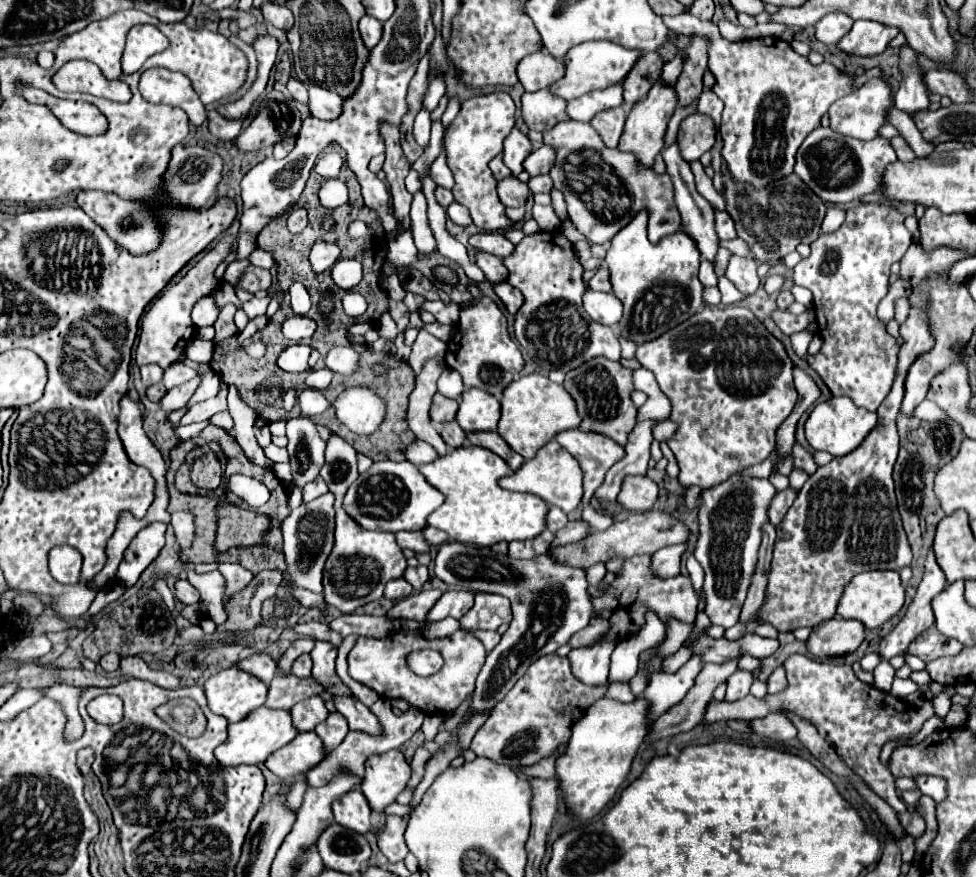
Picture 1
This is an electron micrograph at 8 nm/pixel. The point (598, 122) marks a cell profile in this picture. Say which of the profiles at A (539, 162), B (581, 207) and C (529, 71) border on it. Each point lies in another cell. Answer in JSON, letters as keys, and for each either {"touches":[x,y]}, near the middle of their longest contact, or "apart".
{"A":"apart","B":{"touches":[601,137]},"C":"apart"}

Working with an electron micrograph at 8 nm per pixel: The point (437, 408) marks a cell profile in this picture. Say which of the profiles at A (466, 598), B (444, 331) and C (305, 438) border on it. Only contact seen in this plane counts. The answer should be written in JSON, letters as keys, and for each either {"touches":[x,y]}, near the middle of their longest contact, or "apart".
{"A":"apart","B":"apart","C":"apart"}

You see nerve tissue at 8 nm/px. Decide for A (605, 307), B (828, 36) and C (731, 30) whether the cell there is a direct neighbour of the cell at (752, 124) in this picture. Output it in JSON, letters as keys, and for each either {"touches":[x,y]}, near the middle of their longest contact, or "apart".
{"A":"apart","B":"apart","C":{"touches":[728,39]}}

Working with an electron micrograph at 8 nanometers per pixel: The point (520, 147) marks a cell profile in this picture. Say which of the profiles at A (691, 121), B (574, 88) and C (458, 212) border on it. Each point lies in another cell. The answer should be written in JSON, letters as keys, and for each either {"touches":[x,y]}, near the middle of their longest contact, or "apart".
{"A":"apart","B":"apart","C":"apart"}

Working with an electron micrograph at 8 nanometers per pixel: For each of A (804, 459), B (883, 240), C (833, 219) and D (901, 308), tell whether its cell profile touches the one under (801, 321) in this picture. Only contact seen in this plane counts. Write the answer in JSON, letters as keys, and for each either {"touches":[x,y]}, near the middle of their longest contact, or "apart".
{"A":"apart","B":{"touches":[814,313]},"C":"apart","D":"apart"}

